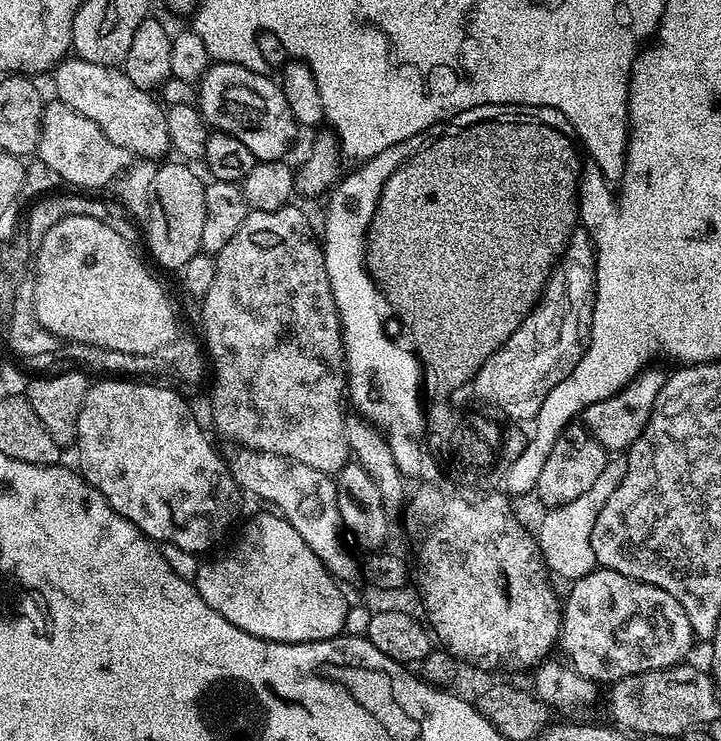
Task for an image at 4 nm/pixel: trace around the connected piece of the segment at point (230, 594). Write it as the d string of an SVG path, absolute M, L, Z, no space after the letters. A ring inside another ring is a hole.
M271 511L268 512L254 517L245 526L240 541L233 546L229 556L224 556L213 564L201 563L194 581L198 594L206 602L206 606L222 614L226 622L262 640L303 642L331 640L332 637L341 635L350 607L349 601L344 601L344 596L340 593L341 585L332 579L332 575L322 566L314 550L310 550L310 546L302 542L296 531L289 528L283 518L277 518Z

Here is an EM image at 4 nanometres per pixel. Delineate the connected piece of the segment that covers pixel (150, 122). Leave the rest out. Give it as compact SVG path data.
M68 58L59 65L55 76L56 88L60 91L58 99L78 114L90 118L114 146L144 160L160 162L167 157L164 155L169 154L172 144L167 133L165 109L151 91L134 86L119 67L107 68L79 58Z

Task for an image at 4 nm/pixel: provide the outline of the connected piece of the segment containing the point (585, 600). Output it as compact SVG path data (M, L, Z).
M599 566L582 579L571 581L569 588L572 589L568 600L566 596L562 604L558 648L568 655L567 663L572 671L582 678L595 680L600 686L611 686L622 678L672 668L689 659L688 651L694 643L690 618L686 618L686 610L682 610L678 598L666 594L666 590Z

